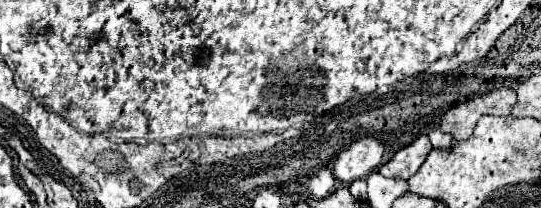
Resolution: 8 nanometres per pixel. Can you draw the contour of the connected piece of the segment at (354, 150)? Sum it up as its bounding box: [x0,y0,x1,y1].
[332,138,382,184]

